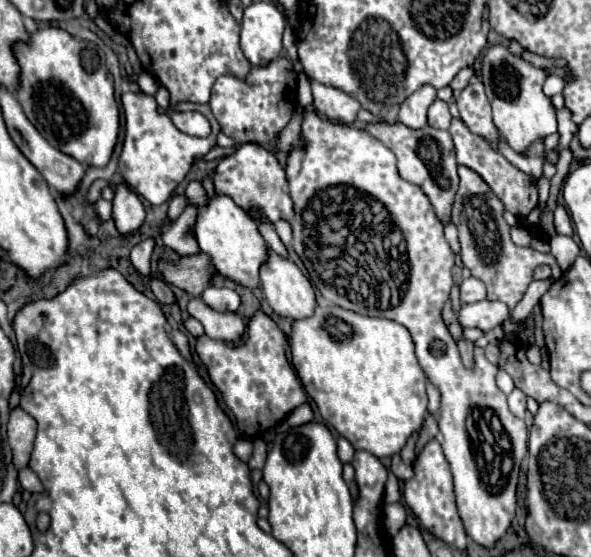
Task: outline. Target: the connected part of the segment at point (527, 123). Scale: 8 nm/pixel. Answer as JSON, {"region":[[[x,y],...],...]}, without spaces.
{"region":[[[493,44],[483,56],[481,80],[493,108],[493,122],[515,152],[523,152],[535,140],[557,132],[555,106],[551,104],[551,98],[543,94],[543,82],[547,80],[543,68],[535,68],[521,56],[511,54],[503,44]]]}

